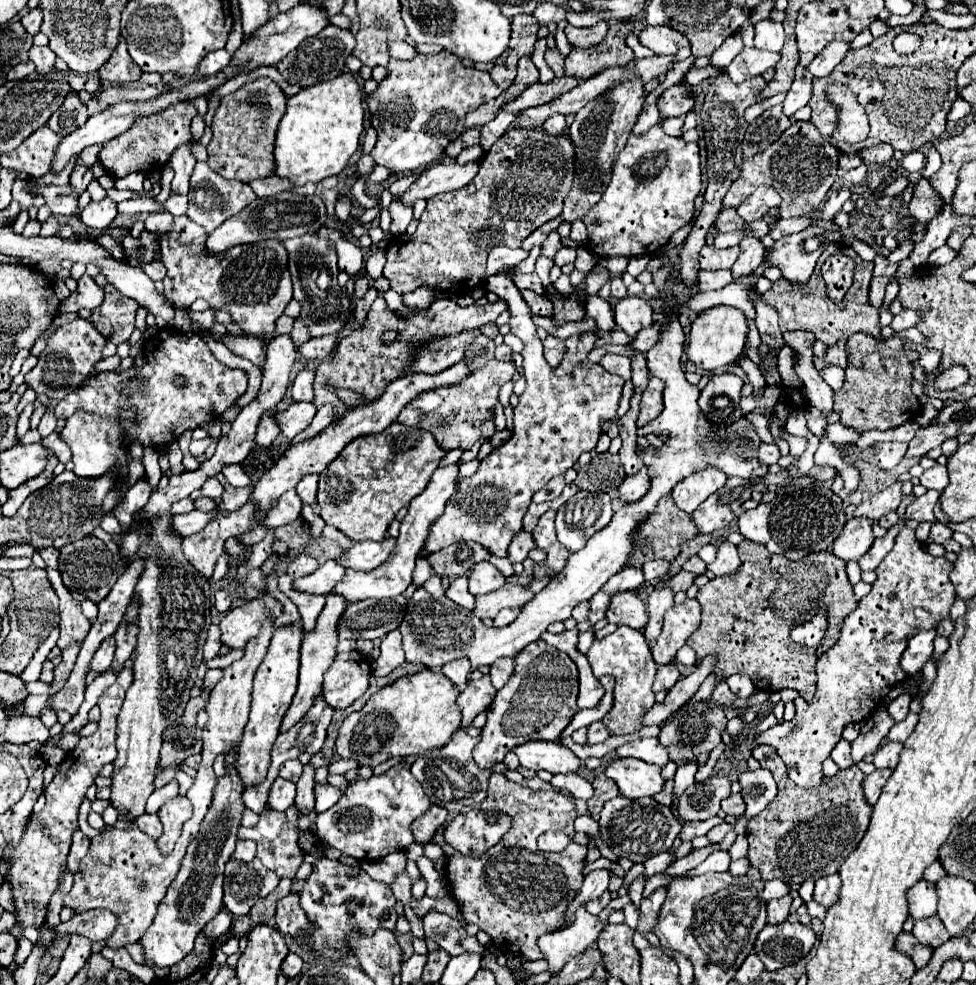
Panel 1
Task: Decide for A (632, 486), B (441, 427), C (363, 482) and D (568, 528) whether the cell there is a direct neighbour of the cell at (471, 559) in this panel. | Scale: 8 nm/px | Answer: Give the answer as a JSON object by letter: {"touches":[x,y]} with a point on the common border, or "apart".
{"A":"apart","B":"apart","C":"apart","D":"apart"}

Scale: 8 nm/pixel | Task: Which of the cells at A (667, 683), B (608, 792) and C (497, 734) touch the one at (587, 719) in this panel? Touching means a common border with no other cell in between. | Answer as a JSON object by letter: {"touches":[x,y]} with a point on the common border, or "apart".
{"A":"apart","B":"apart","C":{"touches":[569,723]}}

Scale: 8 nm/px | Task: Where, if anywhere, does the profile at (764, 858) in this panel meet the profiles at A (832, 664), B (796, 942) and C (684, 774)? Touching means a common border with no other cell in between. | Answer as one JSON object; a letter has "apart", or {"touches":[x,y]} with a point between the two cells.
{"A":{"touches":[786,767]},"B":"apart","C":"apart"}

